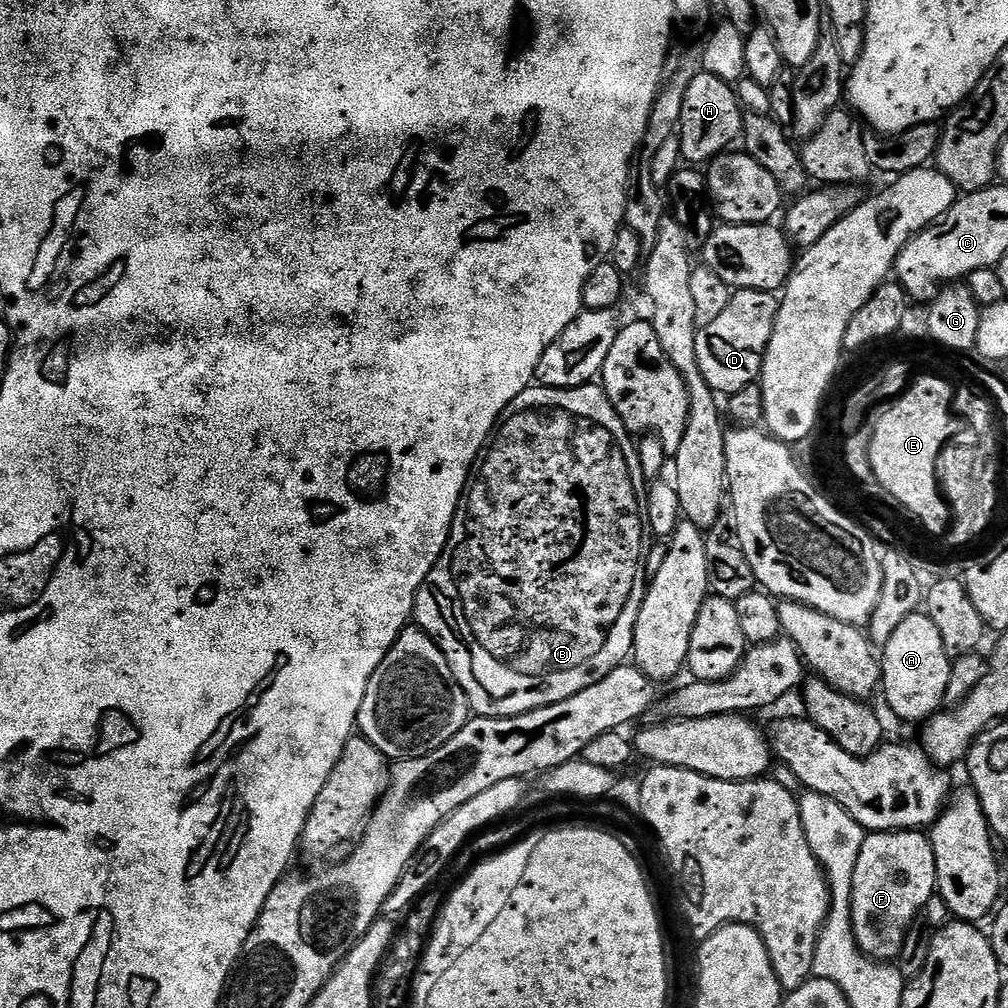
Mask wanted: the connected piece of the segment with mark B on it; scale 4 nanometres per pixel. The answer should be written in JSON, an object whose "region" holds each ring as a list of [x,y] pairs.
{"region":[[[593,382],[583,384],[577,388],[546,388],[543,386],[529,386],[525,392],[518,394],[518,398],[514,398],[514,402],[510,402],[510,406],[506,406],[506,410],[497,420],[492,433],[488,435],[488,441],[484,444],[484,449],[476,455],[476,461],[472,464],[472,470],[468,473],[468,482],[464,486],[464,493],[460,496],[460,501],[456,507],[454,514],[454,522],[452,523],[452,532],[448,536],[446,546],[442,550],[442,554],[438,558],[438,562],[430,570],[430,574],[426,578],[426,582],[421,586],[420,591],[416,593],[416,607],[414,609],[414,620],[420,631],[428,635],[432,641],[442,650],[442,654],[446,658],[446,662],[450,666],[450,670],[454,674],[454,678],[458,682],[458,686],[462,686],[462,690],[468,699],[469,709],[477,717],[495,716],[521,716],[527,712],[533,712],[539,708],[545,708],[551,704],[562,702],[566,698],[570,698],[574,694],[578,694],[582,690],[586,690],[590,686],[594,686],[598,682],[602,682],[602,678],[606,678],[606,674],[610,674],[616,668],[621,667],[625,663],[624,659],[632,656],[632,643],[634,642],[634,630],[638,622],[638,614],[640,607],[644,601],[644,594],[648,590],[650,577],[648,575],[648,555],[652,553],[654,547],[654,537],[650,530],[650,518],[646,514],[646,506],[648,505],[648,484],[642,474],[642,462],[638,451],[637,441],[634,439],[633,433],[628,431],[628,427],[624,424],[624,417],[614,405],[613,397],[607,396],[603,387],[599,383]]]}

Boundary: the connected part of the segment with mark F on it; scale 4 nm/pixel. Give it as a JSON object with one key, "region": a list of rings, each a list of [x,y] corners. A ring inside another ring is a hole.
{"region":[[[923,831],[874,832],[865,835],[858,866],[854,866],[852,921],[854,938],[867,956],[895,961],[909,928],[921,919],[930,898],[937,895],[936,863],[931,839]]]}

